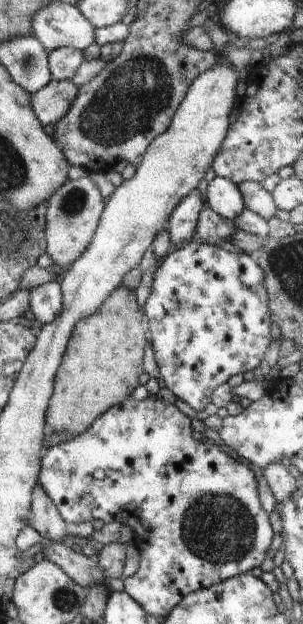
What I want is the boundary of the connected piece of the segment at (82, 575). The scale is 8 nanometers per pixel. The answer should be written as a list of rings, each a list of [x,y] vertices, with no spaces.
[[[62,542],[48,543],[40,552],[44,553],[46,560],[61,566],[78,585],[88,587],[93,583],[101,583],[107,595],[112,593],[110,587],[104,582],[106,577],[96,558],[89,558],[82,552],[76,552]]]

